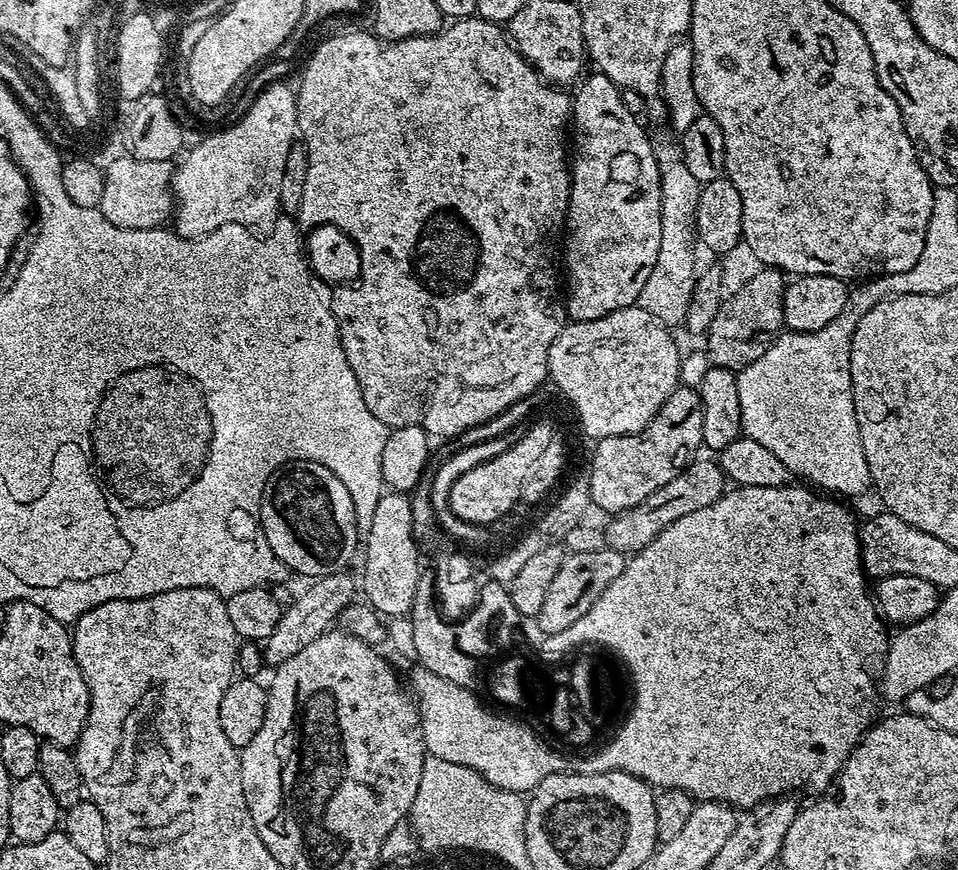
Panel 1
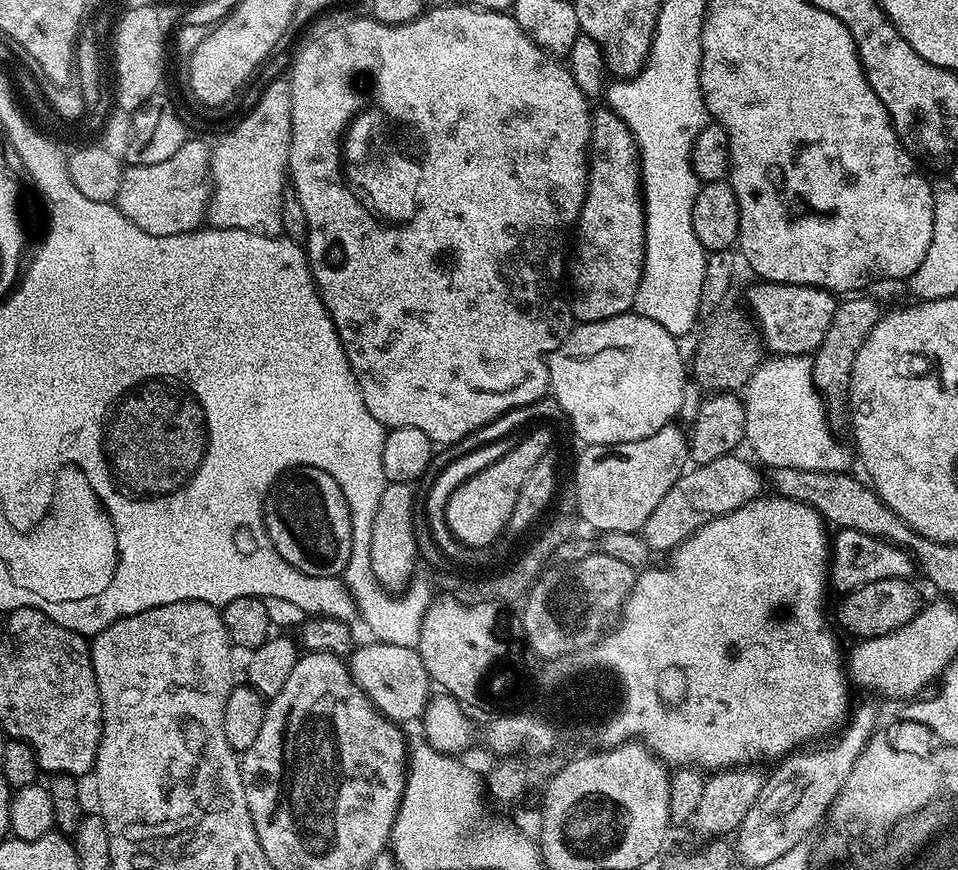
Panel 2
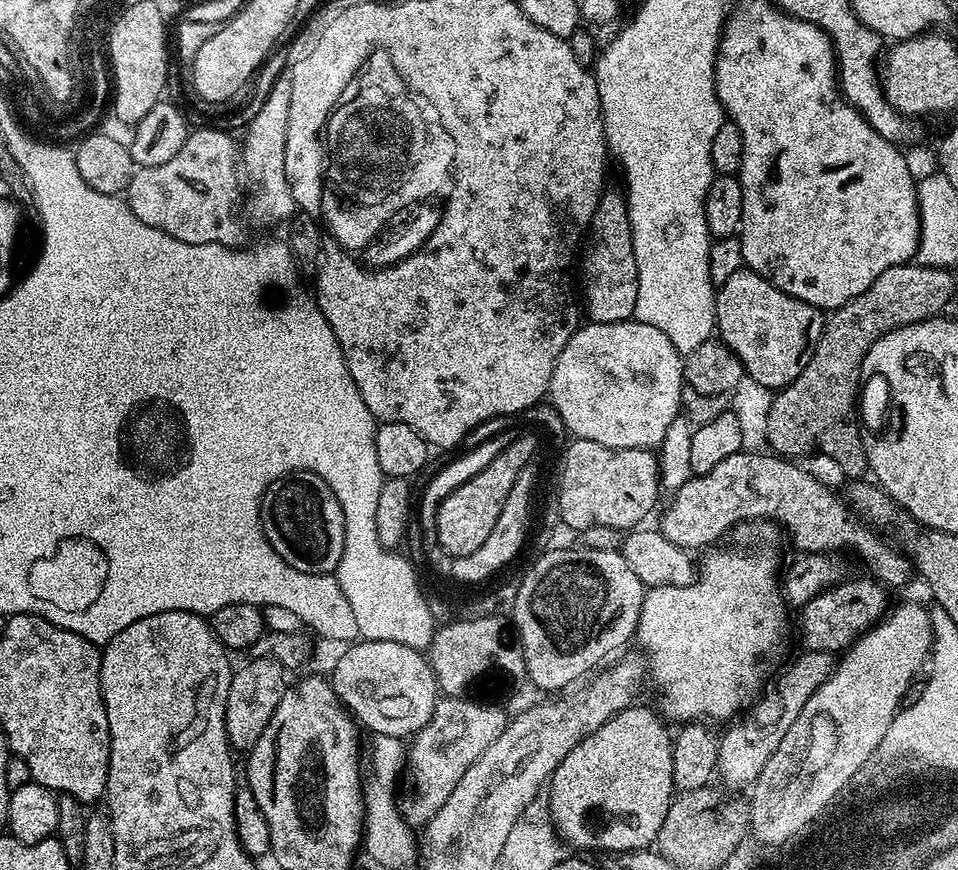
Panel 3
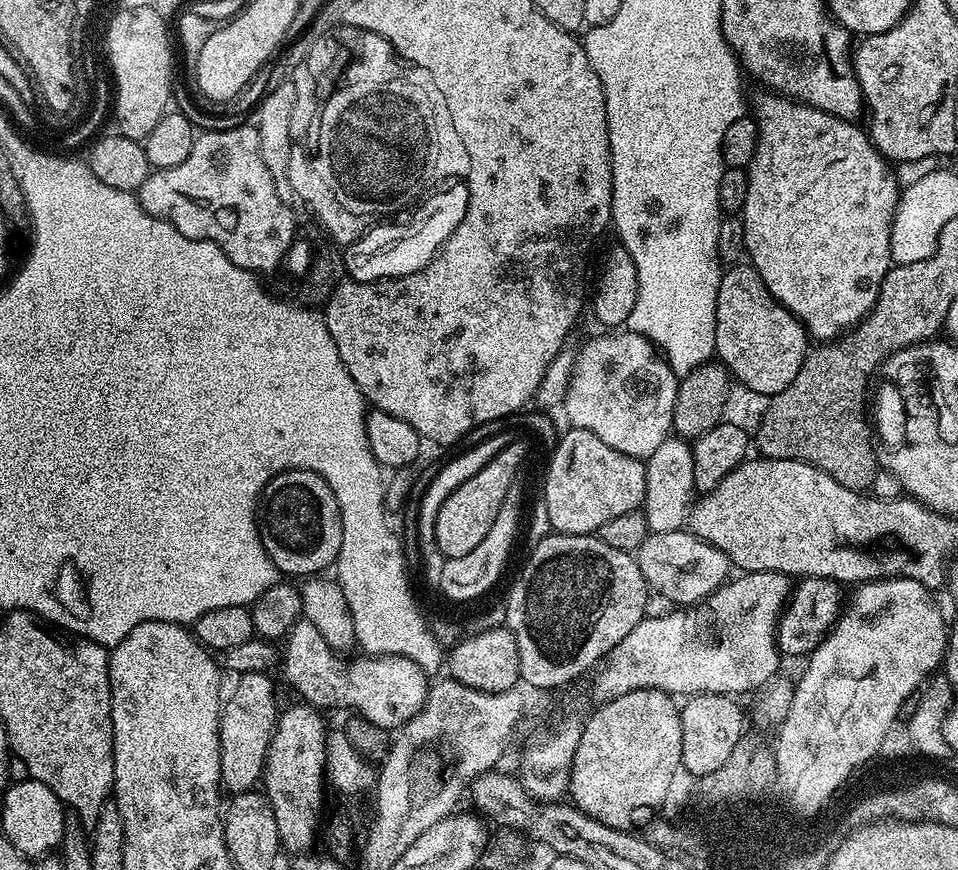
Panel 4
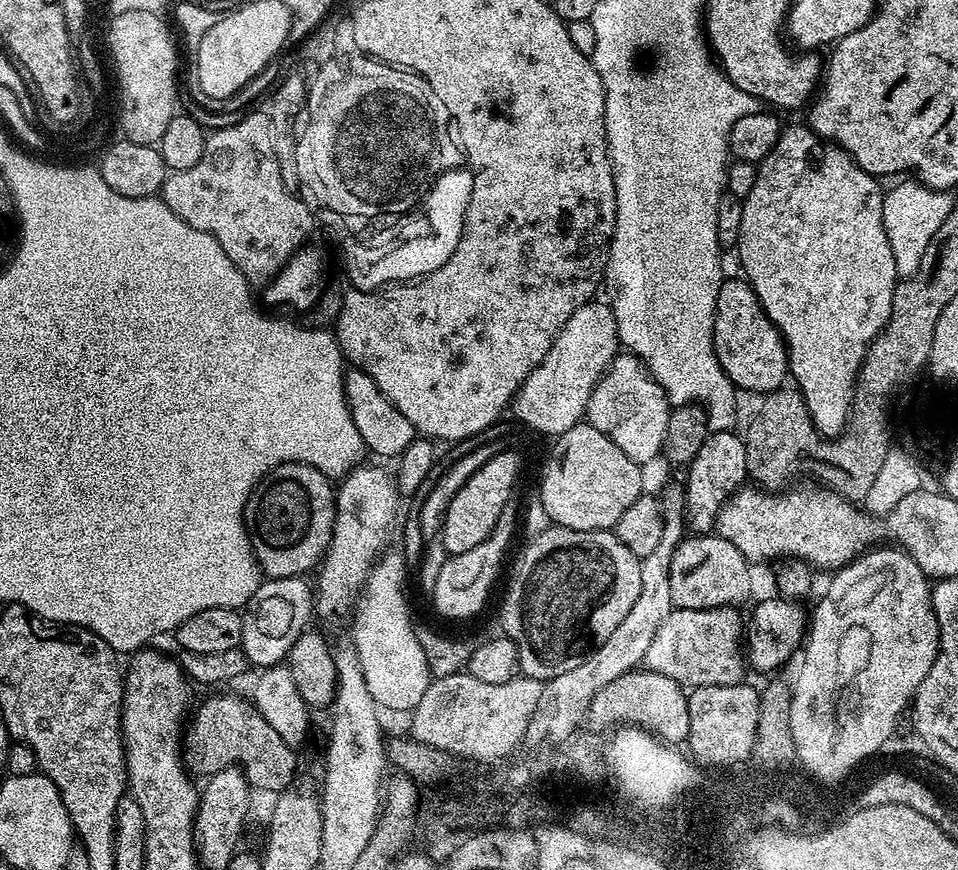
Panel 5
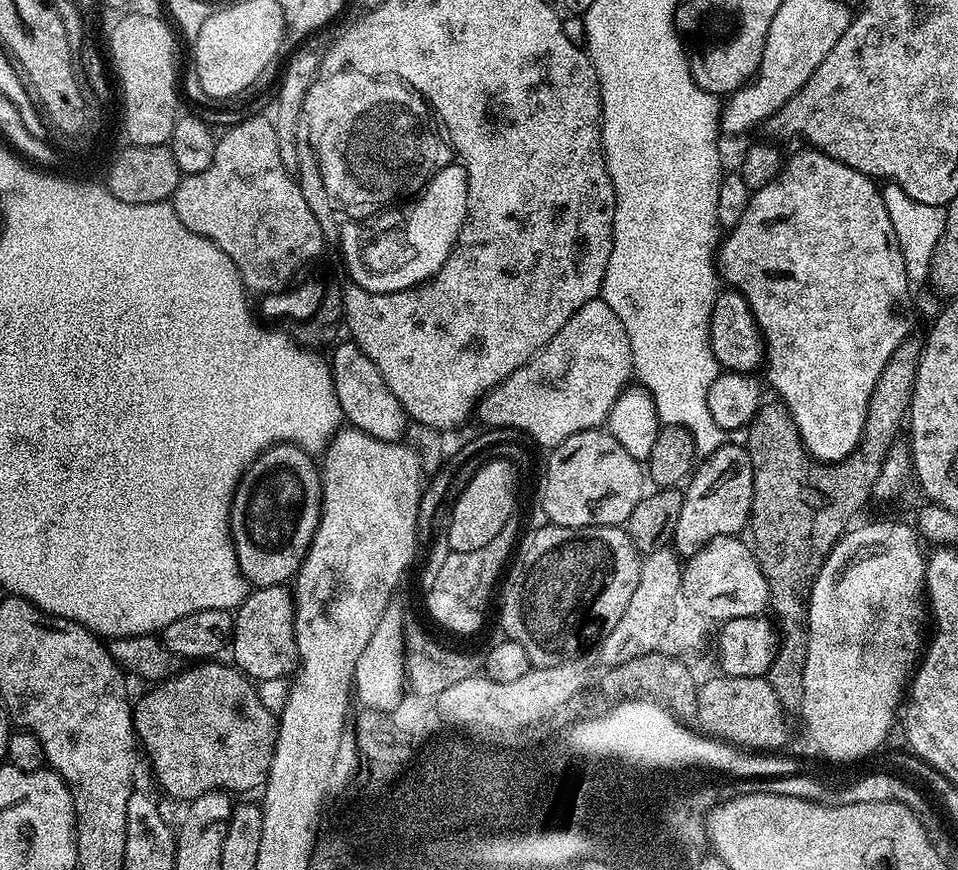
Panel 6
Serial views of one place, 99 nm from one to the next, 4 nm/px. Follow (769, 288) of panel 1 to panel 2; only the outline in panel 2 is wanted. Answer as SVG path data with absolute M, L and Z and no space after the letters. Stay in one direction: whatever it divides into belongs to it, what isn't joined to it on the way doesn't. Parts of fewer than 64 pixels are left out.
M720 316L710 321L708 329L701 334L696 353L690 356L690 376L705 393L739 393L760 367L766 349L755 323L744 316Z

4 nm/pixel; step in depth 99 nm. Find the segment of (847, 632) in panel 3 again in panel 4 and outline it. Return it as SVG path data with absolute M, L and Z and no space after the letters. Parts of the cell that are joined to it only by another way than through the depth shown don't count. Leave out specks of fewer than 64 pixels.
M805 576L793 587L784 611L776 621L776 647L781 657L812 655L824 637L840 619L846 608L846 592L837 580L823 580L820 576Z

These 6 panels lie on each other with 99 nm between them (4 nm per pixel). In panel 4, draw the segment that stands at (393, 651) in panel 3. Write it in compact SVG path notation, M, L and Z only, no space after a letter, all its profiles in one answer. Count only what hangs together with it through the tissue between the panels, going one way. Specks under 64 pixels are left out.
M301 618L288 633L282 648L282 669L306 704L324 708L354 708L360 715L398 714L395 727L403 727L425 704L430 680L417 663L405 656L379 656L352 661L336 655L312 621Z

